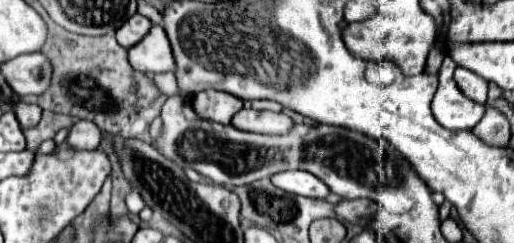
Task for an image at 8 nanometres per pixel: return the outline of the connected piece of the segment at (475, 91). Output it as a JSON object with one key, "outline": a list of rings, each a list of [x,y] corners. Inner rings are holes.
{"outline":[[[456,68],[454,80],[458,82],[458,88],[466,92],[466,96],[475,102],[485,104],[487,101],[488,82],[480,78],[478,74],[466,70],[466,68]]]}

